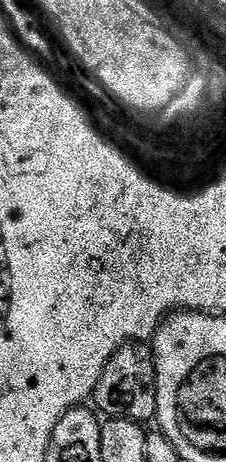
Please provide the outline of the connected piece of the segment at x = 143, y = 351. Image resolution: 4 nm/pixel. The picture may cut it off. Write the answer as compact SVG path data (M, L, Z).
M145 341L121 345L104 367L104 375L100 375L100 383L94 389L92 401L103 418L153 422L158 415L158 376L153 348Z

